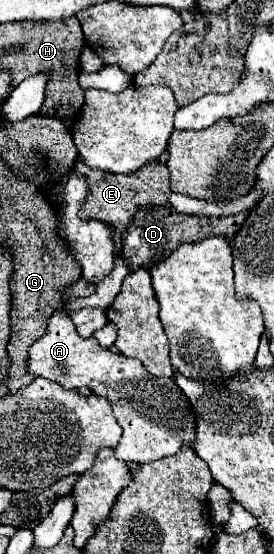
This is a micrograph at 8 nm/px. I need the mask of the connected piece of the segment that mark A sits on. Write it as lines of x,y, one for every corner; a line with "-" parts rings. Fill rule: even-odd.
83,278
65,288
63,308
49,318
45,334
29,348
29,374
49,378
51,382
61,384
65,390
87,388
91,394
107,398
113,406
113,414
119,426
123,428
121,440
115,446
115,454
123,462
153,462
177,454
183,444
191,446
193,412
173,378
153,376
137,360
105,350
95,338
81,338
77,334
67,311
77,298
91,296
93,292
95,286

